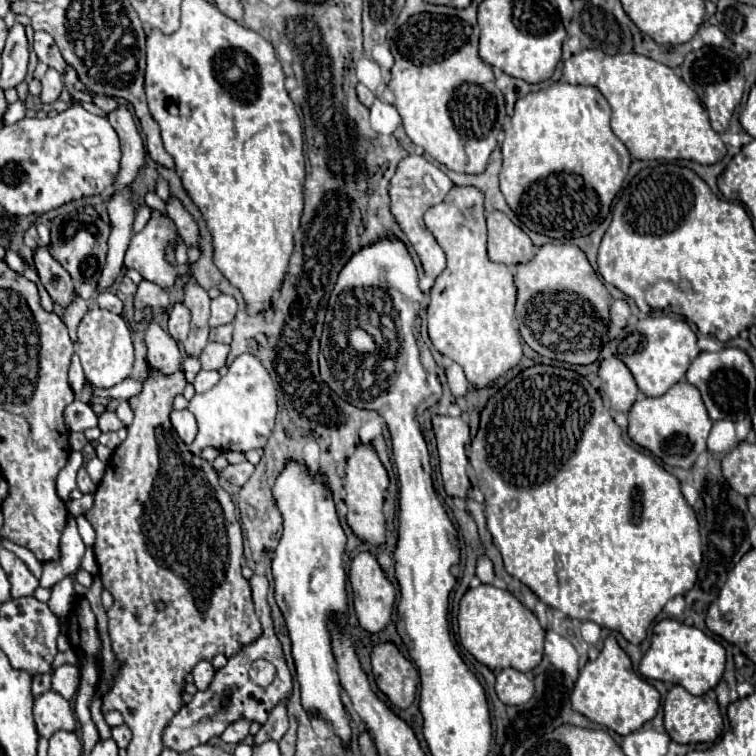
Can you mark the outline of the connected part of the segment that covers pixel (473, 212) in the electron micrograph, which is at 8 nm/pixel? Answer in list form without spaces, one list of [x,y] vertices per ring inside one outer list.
[[[453,186],[447,198],[431,206],[425,214],[425,226],[435,236],[437,244],[443,248],[447,256],[447,268],[437,276],[431,288],[431,300],[427,308],[429,322],[429,338],[433,346],[453,362],[461,364],[465,376],[477,388],[489,386],[495,378],[503,376],[511,370],[523,356],[519,326],[515,320],[515,284],[513,274],[505,264],[495,264],[487,256],[487,224],[485,224],[485,208],[483,208],[483,192],[475,186]]]

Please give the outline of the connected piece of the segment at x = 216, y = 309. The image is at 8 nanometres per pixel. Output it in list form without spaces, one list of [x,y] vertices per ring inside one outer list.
[[[221,294],[219,298],[211,300],[211,326],[221,326],[221,324],[229,324],[233,322],[237,312],[237,300],[233,296]]]

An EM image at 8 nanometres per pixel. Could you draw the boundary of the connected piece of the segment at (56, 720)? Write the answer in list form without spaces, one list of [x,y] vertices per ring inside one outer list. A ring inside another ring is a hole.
[[[47,690],[39,698],[35,698],[33,716],[35,716],[37,732],[43,738],[51,738],[51,734],[57,730],[71,732],[75,728],[75,718],[69,702],[53,690]]]

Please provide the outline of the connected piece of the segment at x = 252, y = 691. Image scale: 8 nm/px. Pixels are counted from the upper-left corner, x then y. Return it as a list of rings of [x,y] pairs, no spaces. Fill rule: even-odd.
[[[253,576],[251,580],[251,590],[253,590],[253,602],[255,602],[255,612],[261,620],[261,636],[243,646],[235,656],[229,658],[227,666],[217,670],[211,686],[205,692],[197,692],[193,696],[193,700],[189,704],[185,704],[169,722],[169,726],[163,732],[163,744],[165,748],[177,750],[177,752],[187,752],[199,744],[205,744],[209,738],[213,736],[221,736],[223,730],[227,728],[227,724],[239,720],[239,718],[247,718],[247,720],[257,720],[259,724],[265,724],[269,712],[273,706],[277,706],[281,700],[291,696],[291,672],[287,668],[287,662],[283,658],[283,650],[281,650],[281,642],[277,640],[275,632],[273,632],[273,620],[271,620],[271,608],[267,604],[267,590],[269,590],[269,582],[265,576]],[[257,660],[269,660],[275,668],[277,668],[277,676],[273,680],[273,684],[269,684],[267,688],[261,688],[257,684],[251,682],[249,678],[249,668],[251,664]]]

